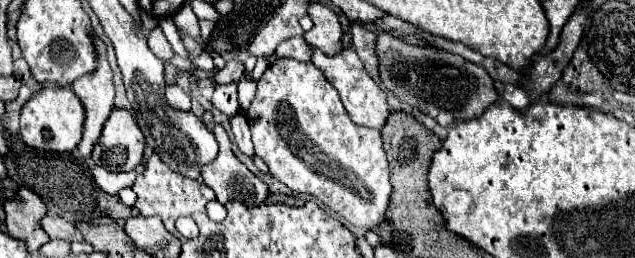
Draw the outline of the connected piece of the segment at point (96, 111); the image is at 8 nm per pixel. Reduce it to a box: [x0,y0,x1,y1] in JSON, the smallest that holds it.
[73,32,115,158]

